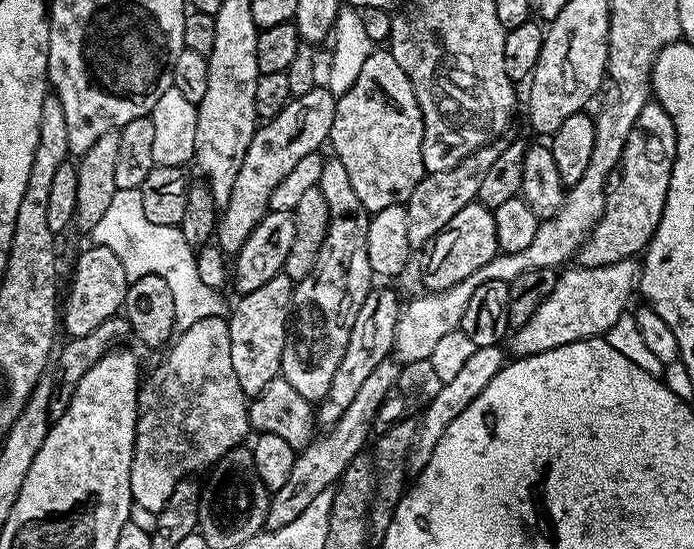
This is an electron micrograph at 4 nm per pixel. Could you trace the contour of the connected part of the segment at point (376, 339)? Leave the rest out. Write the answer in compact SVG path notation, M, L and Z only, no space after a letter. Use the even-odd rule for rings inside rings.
M376 286L368 293L366 302L362 302L358 310L358 318L354 322L354 330L346 346L346 354L342 362L338 362L338 370L334 370L334 382L330 382L326 398L319 401L318 420L321 425L330 426L338 422L338 418L342 418L342 413L350 407L350 401L358 395L358 389L363 385L364 379L374 371L374 366L389 359L401 307L402 300L388 288Z

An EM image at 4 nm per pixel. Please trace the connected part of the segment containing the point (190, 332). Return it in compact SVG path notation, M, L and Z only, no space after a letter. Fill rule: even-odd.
M225 317L202 318L202 322L194 322L194 326L183 329L171 341L167 352L168 357L149 376L147 373L136 396L136 441L130 466L134 504L155 513L162 510L180 480L198 470L213 467L232 448L241 447L250 433L249 401L242 386L238 386L238 378L234 378L234 366L230 362L230 330Z

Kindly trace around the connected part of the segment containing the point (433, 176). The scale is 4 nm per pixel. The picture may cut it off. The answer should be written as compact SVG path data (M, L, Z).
M500 142L483 144L481 148L462 158L458 166L450 170L427 173L424 179L418 182L406 205L406 227L412 249L420 250L420 247L423 249L431 245L436 235L450 222L450 218L454 218L454 214L458 214L462 206L476 200L484 176L489 172L492 163L498 159L498 154L502 154L503 149L504 144Z

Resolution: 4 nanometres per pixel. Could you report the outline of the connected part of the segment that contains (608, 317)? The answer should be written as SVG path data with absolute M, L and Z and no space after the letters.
M635 259L619 260L608 266L594 266L593 268L582 268L579 266L568 266L563 269L556 277L554 290L550 290L550 298L534 310L534 318L526 322L526 326L515 329L510 336L512 348L516 351L517 357L533 356L546 350L554 350L558 346L566 346L570 342L579 340L589 340L595 336L603 337L618 322L620 316L625 315L628 299L632 292L638 288L638 264Z

